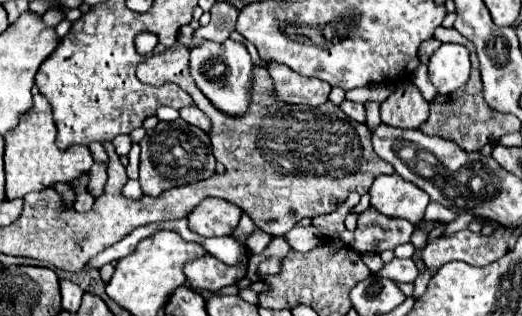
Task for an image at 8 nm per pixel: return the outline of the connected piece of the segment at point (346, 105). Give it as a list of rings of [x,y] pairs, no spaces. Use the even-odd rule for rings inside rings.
[[[345,100],[343,104],[341,104],[341,110],[349,116],[349,118],[353,118],[353,120],[357,120],[357,122],[361,122],[361,124],[365,124],[365,106],[363,104],[359,104],[359,102],[349,102],[349,100]]]

